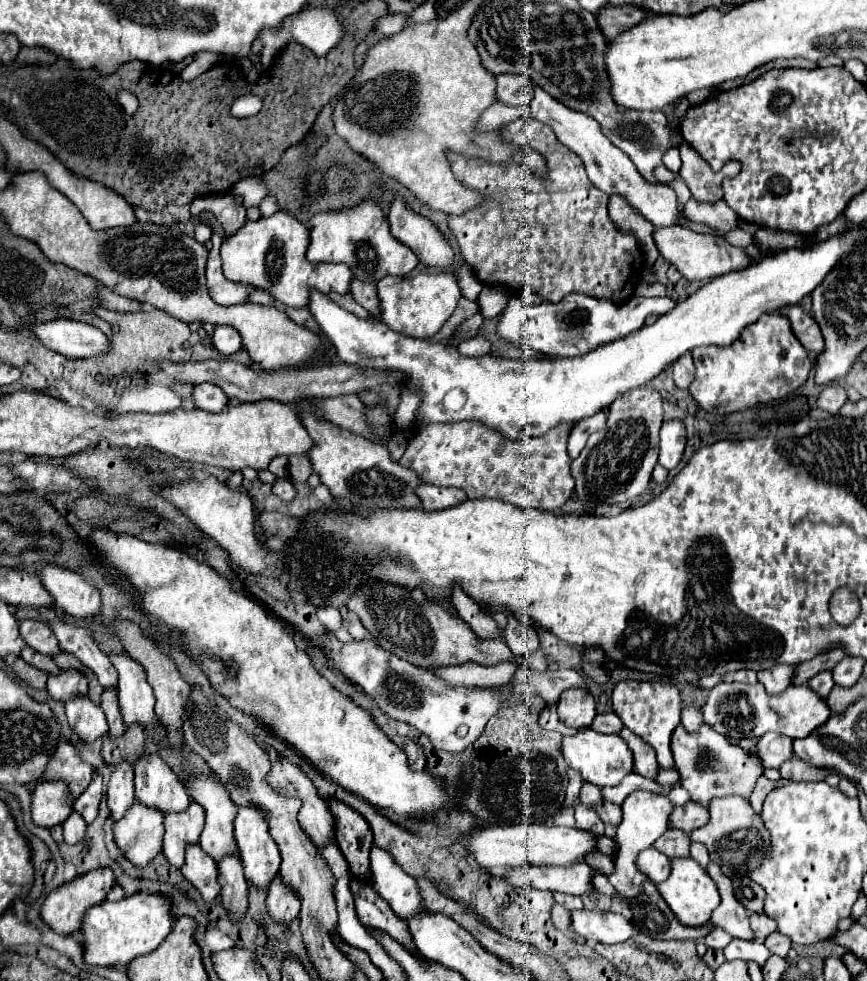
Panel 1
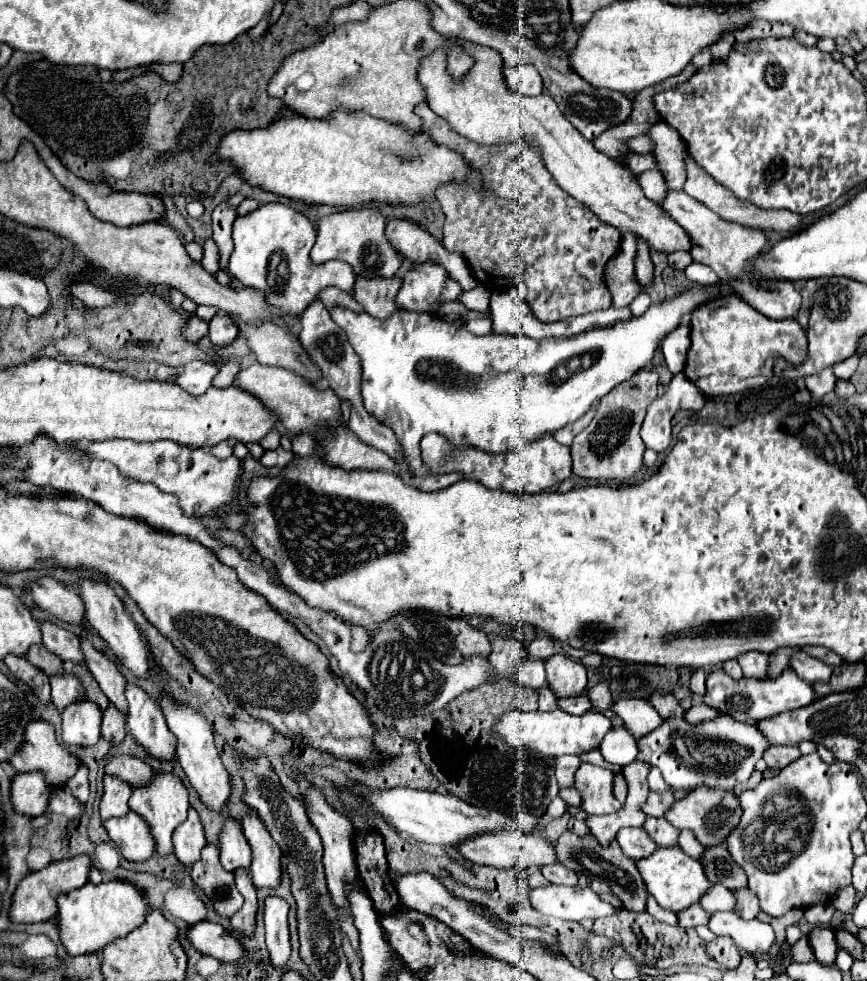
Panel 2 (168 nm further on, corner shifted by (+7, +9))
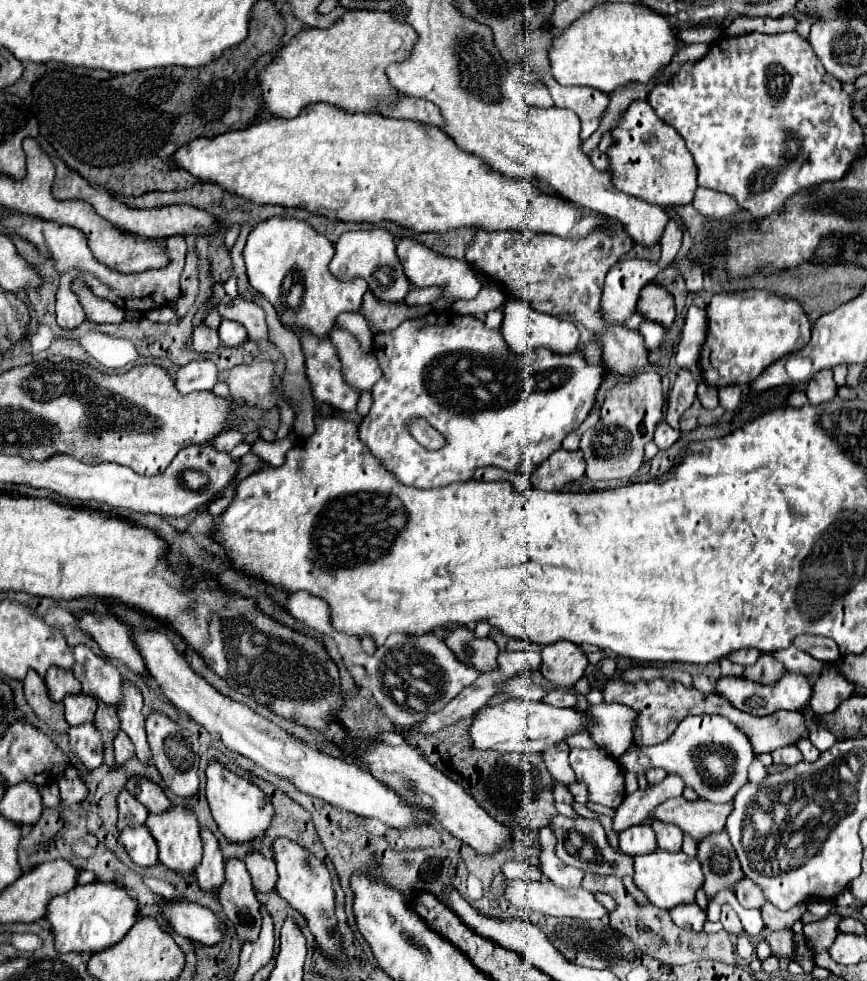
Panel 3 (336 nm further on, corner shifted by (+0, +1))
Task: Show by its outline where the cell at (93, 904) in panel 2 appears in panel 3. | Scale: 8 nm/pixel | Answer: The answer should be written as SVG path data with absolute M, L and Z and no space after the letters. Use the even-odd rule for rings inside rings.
M105 882L75 886L65 896L53 898L47 908L47 920L53 926L57 952L61 954L69 952L95 954L107 950L115 946L131 930L131 926L137 922L137 916L139 916L137 900L129 896L123 886Z

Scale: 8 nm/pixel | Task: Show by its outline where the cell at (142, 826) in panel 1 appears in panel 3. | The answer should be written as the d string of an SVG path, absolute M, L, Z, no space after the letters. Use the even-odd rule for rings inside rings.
M133 826L133 828L123 828L121 830L121 842L131 856L131 860L137 866L155 866L159 862L157 858L157 848L155 848L155 838L145 826Z

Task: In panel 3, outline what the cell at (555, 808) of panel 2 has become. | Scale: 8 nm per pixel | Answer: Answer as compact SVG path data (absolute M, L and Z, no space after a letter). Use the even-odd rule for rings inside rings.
M545 826L539 832L541 840L541 872L545 878L549 878L553 884L559 888L579 888L583 880L583 872L577 868L565 866L557 856L555 856L555 830L551 826Z

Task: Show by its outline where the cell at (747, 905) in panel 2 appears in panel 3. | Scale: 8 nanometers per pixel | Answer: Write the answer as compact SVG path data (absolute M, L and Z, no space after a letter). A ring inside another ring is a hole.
M743 878L739 884L735 884L735 896L737 896L739 904L743 904L745 908L761 908L765 904L765 896L763 896L761 888L747 878Z

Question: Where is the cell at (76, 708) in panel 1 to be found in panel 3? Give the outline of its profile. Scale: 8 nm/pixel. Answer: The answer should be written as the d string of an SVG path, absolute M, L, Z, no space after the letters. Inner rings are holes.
M81 724L69 728L69 744L77 758L91 770L103 764L103 738L95 724Z

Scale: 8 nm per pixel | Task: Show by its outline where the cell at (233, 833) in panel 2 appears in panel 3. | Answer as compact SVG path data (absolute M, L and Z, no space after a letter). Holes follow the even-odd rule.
M251 852L245 858L245 866L247 866L247 872L251 876L253 888L257 892L273 892L275 890L277 872L275 872L275 860L273 858L267 858L259 852Z

